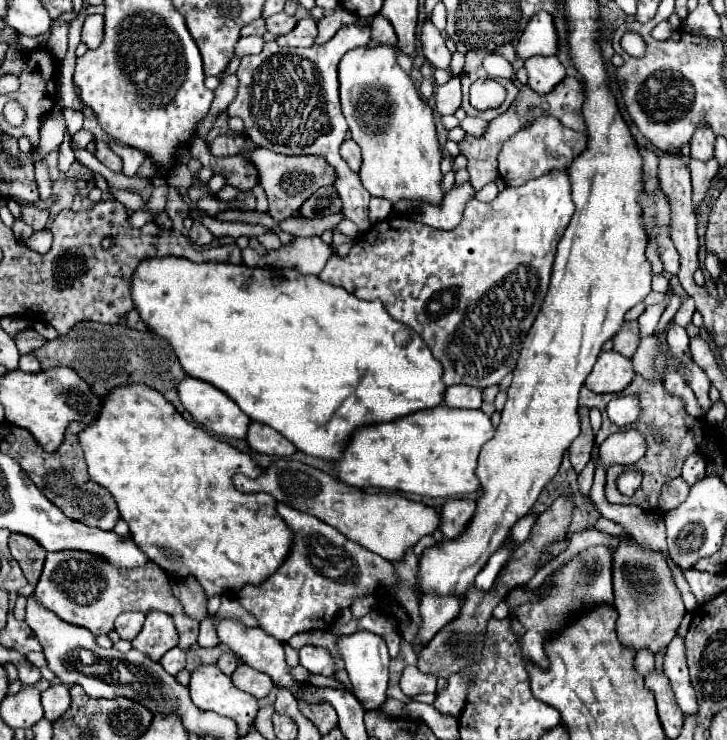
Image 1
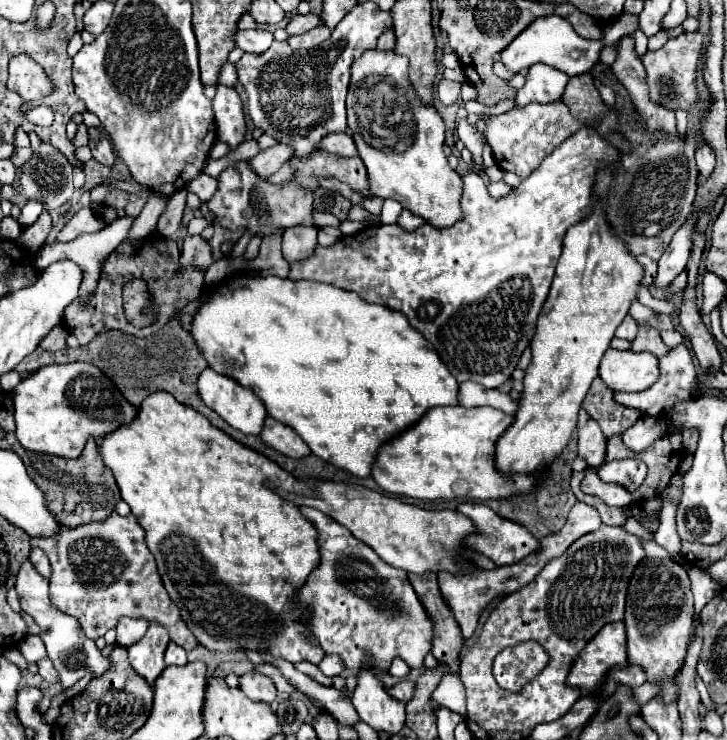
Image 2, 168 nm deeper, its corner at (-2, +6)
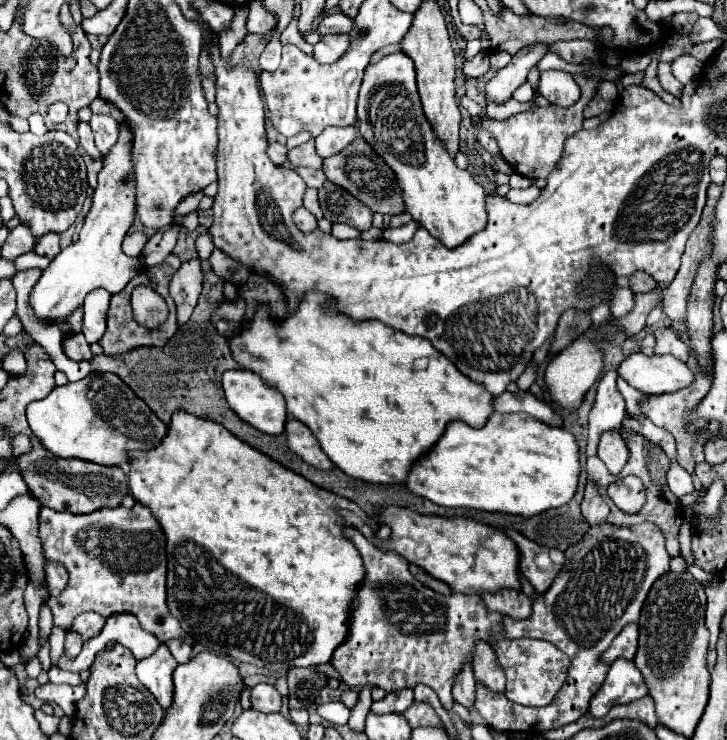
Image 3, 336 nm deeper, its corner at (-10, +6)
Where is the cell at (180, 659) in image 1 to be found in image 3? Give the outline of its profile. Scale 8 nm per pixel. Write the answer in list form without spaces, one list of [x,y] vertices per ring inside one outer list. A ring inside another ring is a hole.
[[[170,639],[168,643],[166,643],[166,647],[170,649],[170,653],[172,653],[172,657],[178,661],[178,663],[186,663],[186,661],[190,661],[190,651],[192,651],[192,647],[190,647],[190,643],[188,641],[184,641],[184,639]]]

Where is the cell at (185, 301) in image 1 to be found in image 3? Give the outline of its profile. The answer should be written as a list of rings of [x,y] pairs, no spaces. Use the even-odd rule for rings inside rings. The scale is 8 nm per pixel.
[[[306,295],[296,315],[288,315],[282,327],[270,327],[266,319],[258,319],[250,331],[242,329],[230,343],[234,361],[242,369],[256,371],[284,395],[288,415],[310,427],[322,451],[346,475],[366,483],[404,485],[414,463],[438,443],[450,421],[464,421],[476,429],[486,425],[494,413],[494,395],[462,375],[428,339],[402,335],[384,323],[350,323],[338,311],[324,311],[320,305],[322,295]]]

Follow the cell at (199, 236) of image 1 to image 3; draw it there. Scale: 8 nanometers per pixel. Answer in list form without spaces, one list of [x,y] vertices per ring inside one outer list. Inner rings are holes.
[[[200,259],[182,263],[180,269],[174,273],[170,281],[170,297],[176,303],[178,325],[184,325],[190,319],[202,291],[202,279],[204,273],[200,269]]]

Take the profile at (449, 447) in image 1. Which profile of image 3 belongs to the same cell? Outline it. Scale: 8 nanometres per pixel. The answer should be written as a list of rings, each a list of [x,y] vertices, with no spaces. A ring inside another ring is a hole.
[[[494,413],[482,429],[472,429],[462,421],[452,421],[440,441],[424,455],[410,471],[406,487],[442,507],[466,507],[492,513],[508,513],[520,517],[534,517],[542,511],[566,505],[580,479],[580,449],[570,431],[564,427],[550,427],[526,413],[500,415]]]

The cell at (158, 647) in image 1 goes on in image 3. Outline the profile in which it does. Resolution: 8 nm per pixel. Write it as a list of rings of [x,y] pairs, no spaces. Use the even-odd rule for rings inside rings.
[[[160,645],[158,651],[150,659],[142,659],[136,665],[136,675],[142,681],[144,687],[156,697],[156,701],[162,705],[164,711],[170,709],[172,705],[172,673],[178,667],[174,657],[170,655],[166,645]]]

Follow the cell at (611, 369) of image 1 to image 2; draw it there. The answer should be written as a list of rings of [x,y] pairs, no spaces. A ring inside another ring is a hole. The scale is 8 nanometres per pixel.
[[[608,349],[600,361],[600,379],[612,391],[642,391],[658,379],[658,363],[650,353]]]

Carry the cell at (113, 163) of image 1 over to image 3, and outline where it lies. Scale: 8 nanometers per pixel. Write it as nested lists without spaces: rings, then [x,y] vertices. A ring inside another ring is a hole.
[[[92,115],[90,127],[96,137],[96,147],[102,151],[102,155],[106,155],[106,151],[110,151],[110,147],[116,143],[118,121],[110,115]]]

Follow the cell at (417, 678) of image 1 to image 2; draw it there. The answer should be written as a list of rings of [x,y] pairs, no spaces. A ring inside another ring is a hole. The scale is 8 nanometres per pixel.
[[[402,679],[402,681],[398,681],[392,689],[388,689],[388,693],[390,693],[392,697],[396,697],[396,699],[400,699],[400,701],[404,701],[404,703],[414,697],[414,691],[416,691],[416,683],[410,681],[410,679]]]

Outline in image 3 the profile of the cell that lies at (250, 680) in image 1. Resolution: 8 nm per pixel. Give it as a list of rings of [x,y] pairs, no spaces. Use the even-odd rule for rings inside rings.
[[[260,683],[256,687],[252,687],[252,709],[254,711],[262,711],[262,713],[278,713],[280,711],[280,703],[282,703],[282,695],[268,683]]]

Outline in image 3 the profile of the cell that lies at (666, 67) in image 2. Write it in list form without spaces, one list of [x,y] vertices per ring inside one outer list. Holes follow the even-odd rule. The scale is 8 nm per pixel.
[[[660,63],[660,65],[658,65],[658,79],[660,79],[664,91],[672,93],[674,97],[682,95],[682,83],[678,83],[678,79],[672,75],[670,63]]]

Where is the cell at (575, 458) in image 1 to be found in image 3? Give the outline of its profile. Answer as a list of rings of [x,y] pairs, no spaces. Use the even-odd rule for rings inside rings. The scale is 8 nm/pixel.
[[[618,431],[602,433],[600,445],[598,445],[598,457],[606,463],[606,467],[612,475],[618,475],[622,471],[622,467],[626,465],[628,457],[630,457],[630,451]]]

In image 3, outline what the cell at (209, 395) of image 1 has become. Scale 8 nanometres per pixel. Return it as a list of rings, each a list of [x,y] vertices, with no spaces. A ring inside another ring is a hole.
[[[246,369],[226,371],[226,375],[222,377],[222,387],[226,393],[226,401],[230,403],[230,407],[238,413],[238,417],[242,421],[250,423],[252,427],[256,427],[258,431],[268,433],[268,435],[284,433],[286,401],[282,397],[282,393],[278,393],[274,387],[266,385],[254,371],[246,371]]]

